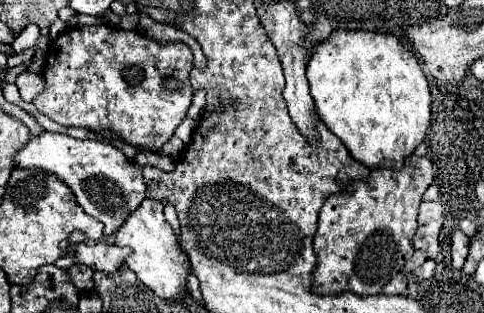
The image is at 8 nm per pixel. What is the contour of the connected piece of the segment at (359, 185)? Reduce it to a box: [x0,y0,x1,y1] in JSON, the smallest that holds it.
[311,157,435,295]

